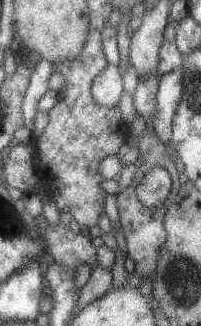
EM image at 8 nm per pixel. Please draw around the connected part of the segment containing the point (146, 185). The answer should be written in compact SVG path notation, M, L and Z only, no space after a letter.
M159 165L154 166L141 177L139 182L138 195L141 204L152 209L166 204L171 183L169 169Z

